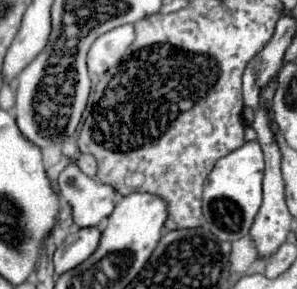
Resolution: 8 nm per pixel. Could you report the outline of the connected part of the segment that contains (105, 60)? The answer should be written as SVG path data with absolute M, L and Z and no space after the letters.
M133 24L119 26L99 36L87 54L89 72L99 74L99 72L107 72L109 68L117 66L121 62L121 56L125 54L125 50L131 46L133 40L135 40Z

